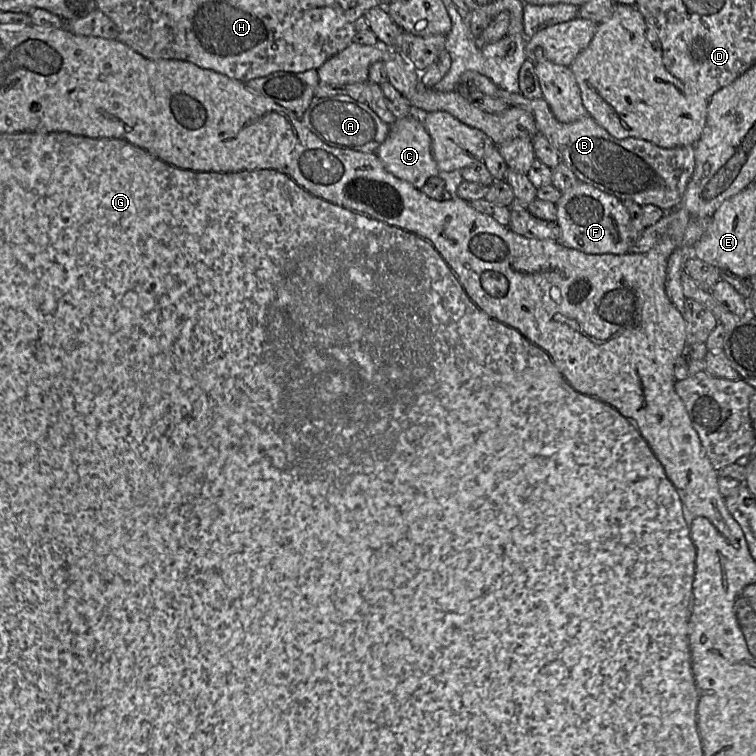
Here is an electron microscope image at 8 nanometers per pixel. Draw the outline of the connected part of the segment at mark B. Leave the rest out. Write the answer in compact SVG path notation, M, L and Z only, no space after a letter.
M475 71L465 72L458 82L474 84L480 92L504 101L509 107L530 112L538 132L554 146L560 156L560 162L563 162L579 181L620 201L629 199L641 206L652 204L665 212L674 209L681 201L694 171L694 145L666 149L634 137L618 139L589 115L571 123L562 123L555 118L543 98L531 100L520 93L510 93Z

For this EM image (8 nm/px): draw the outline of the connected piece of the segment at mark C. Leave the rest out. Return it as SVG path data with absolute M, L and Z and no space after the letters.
M413 112L395 120L376 153L389 173L417 189L421 189L430 177L438 176L440 172L432 154L431 138L422 123L421 113Z

